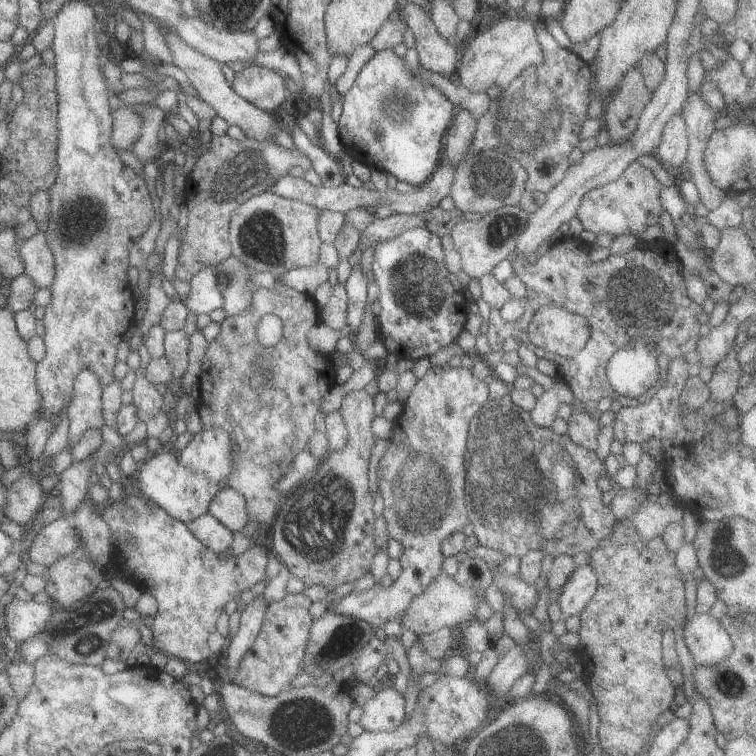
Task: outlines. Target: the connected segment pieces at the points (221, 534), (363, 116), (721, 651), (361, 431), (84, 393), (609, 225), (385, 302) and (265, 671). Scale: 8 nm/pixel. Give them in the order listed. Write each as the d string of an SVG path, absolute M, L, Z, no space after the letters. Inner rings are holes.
M209 513L198 516L184 525L199 543L215 554L225 552L234 536L233 532L219 524Z
M392 49L375 51L340 100L342 110L337 120L338 135L345 151L353 148L361 163L413 186L423 184L439 165L442 136L450 125L455 108L438 88L424 83L415 72L408 71L403 59L397 57ZM351 118L353 124L359 124L359 130L353 136L349 134Z
M693 613L682 626L682 637L697 665L715 664L732 649L732 642L721 622L707 613Z
M365 389L349 391L343 395L338 411L346 430L346 441L343 448L328 451L317 465L313 476L309 478L309 482L293 488L293 492L285 496L283 506L280 503L277 508L279 514L275 516L273 530L271 530L271 553L282 565L285 565L285 568L289 569L290 574L298 578L306 587L324 586L329 591L332 591L338 584L355 582L368 572L373 555L376 553L373 543L375 517L371 511L372 497L367 489L369 486L367 483L369 480L367 478L369 450L376 439L370 429L370 424L375 418L374 400Z
M87 369L79 371L72 382L72 395L63 410L68 430L67 446L72 447L89 429L99 429L104 422L101 412L102 386Z
M633 161L613 182L585 192L577 207L576 217L582 230L588 230L595 235L633 235L639 238L639 234L647 226L658 223L660 214L664 211L658 195L662 187L649 169Z
M415 227L379 241L372 250L370 269L378 288L379 335L389 358L414 362L427 358L441 346L453 343L464 329L465 292L455 274L445 269L439 237Z
M286 592L283 598L267 604L259 632L249 650L240 659L231 682L268 697L291 686L291 679L301 673L300 666L309 627L315 619L307 611L311 603L302 592L291 594Z

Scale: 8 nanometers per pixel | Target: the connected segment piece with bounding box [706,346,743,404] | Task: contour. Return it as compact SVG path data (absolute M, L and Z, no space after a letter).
M732 346L729 352L713 367L711 378L706 383L709 393L708 401L711 404L731 399L738 389L737 380L743 374L740 371L741 365L736 359L738 350Z

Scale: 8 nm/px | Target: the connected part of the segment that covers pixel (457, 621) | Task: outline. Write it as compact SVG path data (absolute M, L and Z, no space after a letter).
M441 572L423 592L409 601L405 610L397 616L397 621L403 630L410 630L416 636L433 632L441 627L458 630L465 623L474 620L475 609L481 601L480 594L458 585L451 576Z

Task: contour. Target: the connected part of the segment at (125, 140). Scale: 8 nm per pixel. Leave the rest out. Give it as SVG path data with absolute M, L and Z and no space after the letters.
M120 105L110 111L112 129L110 145L116 150L129 149L140 131L140 116L125 105Z

